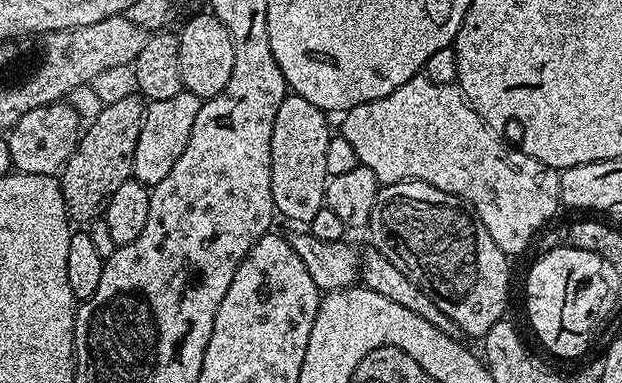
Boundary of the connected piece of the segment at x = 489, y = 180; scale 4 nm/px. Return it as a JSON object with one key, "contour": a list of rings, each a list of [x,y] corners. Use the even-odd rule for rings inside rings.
{"contour":[[[425,77],[410,79],[388,97],[361,103],[341,116],[340,133],[356,149],[361,166],[376,173],[379,184],[405,183],[407,179],[423,179],[440,189],[443,195],[454,195],[486,226],[492,241],[500,245],[507,257],[515,257],[530,247],[534,234],[560,211],[560,175],[555,168],[528,157],[511,145],[499,132],[491,129],[470,108],[462,88],[454,83],[434,83]]]}

